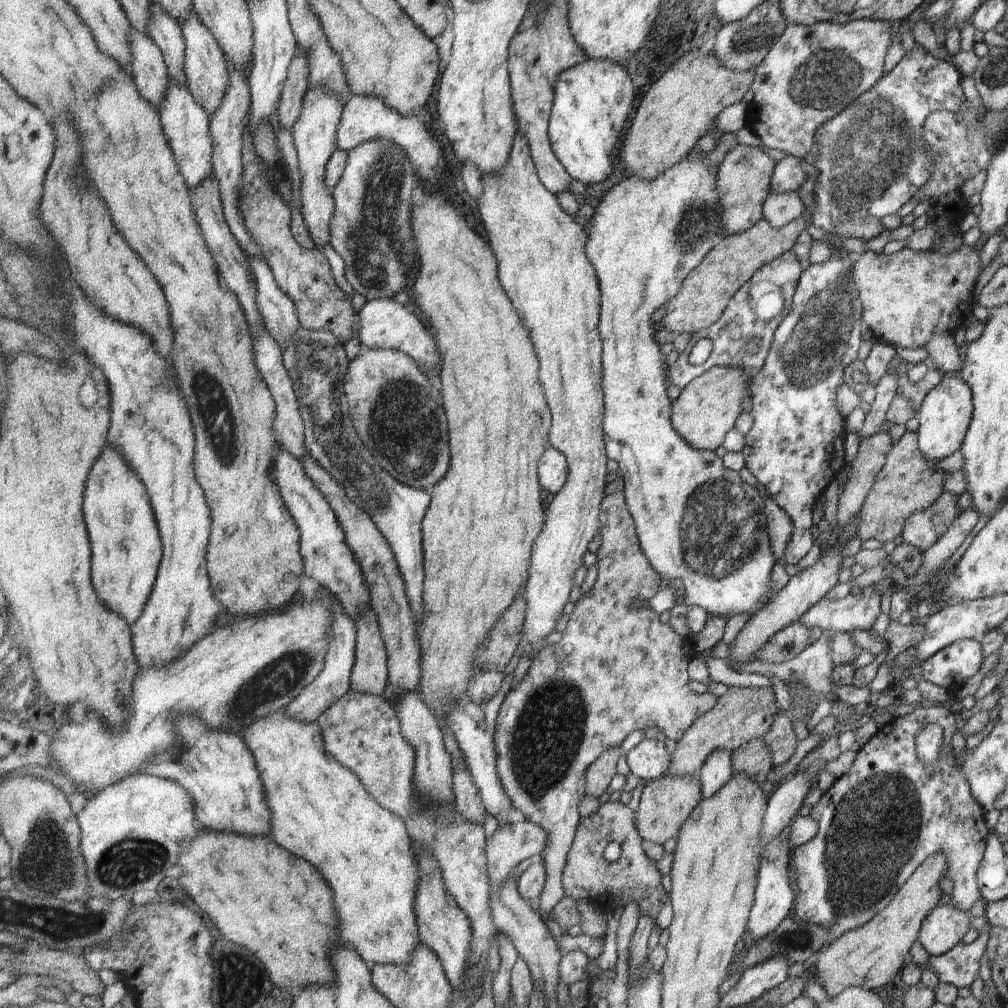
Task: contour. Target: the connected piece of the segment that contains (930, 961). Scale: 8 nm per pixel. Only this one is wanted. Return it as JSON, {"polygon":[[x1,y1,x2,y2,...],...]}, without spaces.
{"polygon":[[981,932,971,944,959,942,940,956,927,956,925,966,931,969,939,983,955,988,967,988,978,978,979,960,985,952,988,932]]}

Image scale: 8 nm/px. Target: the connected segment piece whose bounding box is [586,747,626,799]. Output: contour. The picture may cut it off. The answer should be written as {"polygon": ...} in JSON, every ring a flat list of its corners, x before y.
{"polygon":[[615,747,602,755,587,770,586,775,586,795,599,799,602,794,607,793,607,788,617,774,617,760,622,755,626,755,621,747]]}

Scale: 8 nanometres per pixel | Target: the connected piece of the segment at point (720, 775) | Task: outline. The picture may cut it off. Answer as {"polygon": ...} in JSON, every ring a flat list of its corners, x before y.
{"polygon":[[716,749,706,759,705,764,697,773,698,783,701,784,702,799,713,795,733,773,730,768,730,752]]}

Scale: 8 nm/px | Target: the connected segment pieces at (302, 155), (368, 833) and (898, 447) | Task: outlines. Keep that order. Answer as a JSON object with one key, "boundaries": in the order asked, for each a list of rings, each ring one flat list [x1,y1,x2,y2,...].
{"boundaries":[[[310,88,305,94,301,115,293,128,295,147,301,168,301,200,303,200,303,218,310,233,314,248,323,248,330,242,331,218,335,215,334,198,326,188,327,162,331,161,338,150,338,129,346,110,347,102,339,94,323,88]],[[279,710,259,718,241,736,255,756,274,811,272,838,321,866,343,922,343,940,351,942,365,962,413,961,421,943,414,909,421,870,406,823,377,802,357,774,331,757,317,722,299,722]],[[906,431,889,450,886,455,885,463,876,475,875,481,865,496,863,505,860,507,860,522,856,529,856,536,867,545,883,546,888,541,901,535,904,521,915,512,926,510,942,494,943,482,946,478,946,472,943,470,933,470,933,462,926,460,917,449,916,432]]]}

